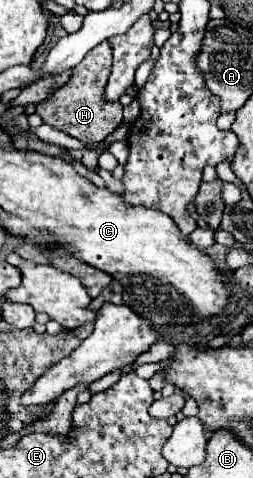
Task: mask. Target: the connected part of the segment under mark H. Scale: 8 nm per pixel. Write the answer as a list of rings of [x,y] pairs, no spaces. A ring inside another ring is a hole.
[[[109,41],[99,43],[95,49],[91,49],[85,59],[71,71],[71,79],[53,91],[47,99],[37,103],[37,115],[43,119],[43,123],[81,139],[83,143],[103,141],[107,135],[111,135],[121,123],[123,123],[123,105],[101,101],[103,85],[107,85],[107,77],[111,73],[111,45]]]

